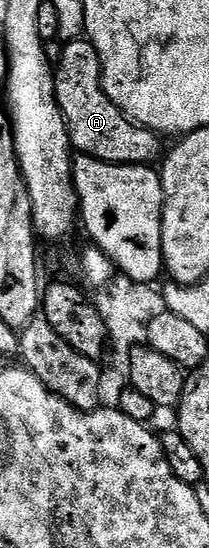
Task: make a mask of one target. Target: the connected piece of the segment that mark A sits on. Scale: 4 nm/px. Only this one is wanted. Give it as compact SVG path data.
M70 40L63 46L66 47L62 50L62 59L59 62L57 59L54 70L54 95L66 117L71 147L78 154L89 154L102 162L117 162L119 166L157 163L163 153L159 135L127 118L106 94L102 87L102 61L94 45L89 40Z

